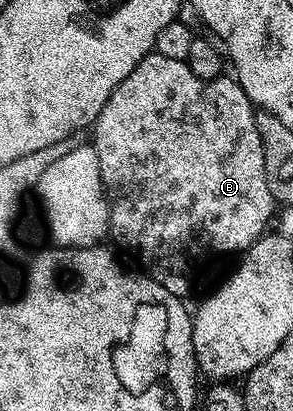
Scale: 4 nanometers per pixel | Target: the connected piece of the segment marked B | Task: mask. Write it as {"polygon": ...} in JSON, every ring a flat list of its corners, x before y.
{"polygon":[[155,51,148,53,137,64,135,71,111,91,107,103,103,103,103,111,99,111,96,121,91,126,91,144,95,155,99,155,99,171,101,182,109,199,109,228,112,236,117,236,125,244,125,249,138,261,140,272,150,277,159,287,163,287,172,297,188,298,189,288,193,285,193,272,197,264,208,253,235,253,251,248,262,234,270,228,269,220,274,220,275,202,271,195,271,187,267,187,267,167,263,163,263,143,259,139,257,113,255,106,243,91,243,87,232,76,222,75,213,81,201,81,191,71,187,62,179,59,166,59]]}

